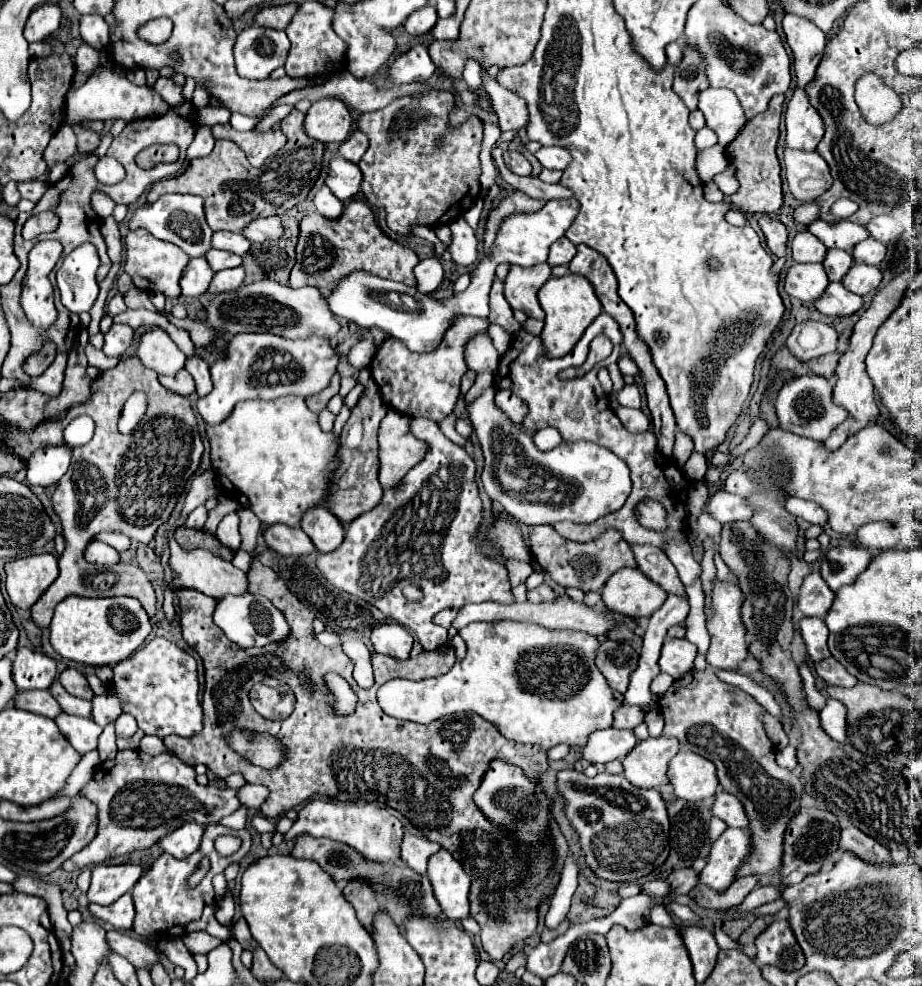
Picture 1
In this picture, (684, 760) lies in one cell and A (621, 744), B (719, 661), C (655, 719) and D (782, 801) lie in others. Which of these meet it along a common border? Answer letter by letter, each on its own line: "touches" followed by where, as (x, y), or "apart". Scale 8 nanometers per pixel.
A: apart
B: apart
C: apart
D: touches (705, 758)

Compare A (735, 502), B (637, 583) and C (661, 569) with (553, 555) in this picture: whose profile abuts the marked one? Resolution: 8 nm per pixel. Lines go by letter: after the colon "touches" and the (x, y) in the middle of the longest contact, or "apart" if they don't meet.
A: apart
B: touches (616, 572)
C: touches (634, 556)

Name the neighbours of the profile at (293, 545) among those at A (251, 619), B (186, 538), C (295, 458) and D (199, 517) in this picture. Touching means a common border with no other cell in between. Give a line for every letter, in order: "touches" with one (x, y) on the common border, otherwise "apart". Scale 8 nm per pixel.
A: apart
B: apart
C: touches (283, 524)
D: apart

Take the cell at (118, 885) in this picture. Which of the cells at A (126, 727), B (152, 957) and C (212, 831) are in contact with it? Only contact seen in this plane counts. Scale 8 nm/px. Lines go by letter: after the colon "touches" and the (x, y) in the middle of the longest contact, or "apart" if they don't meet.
A: apart
B: apart
C: touches (137, 881)

